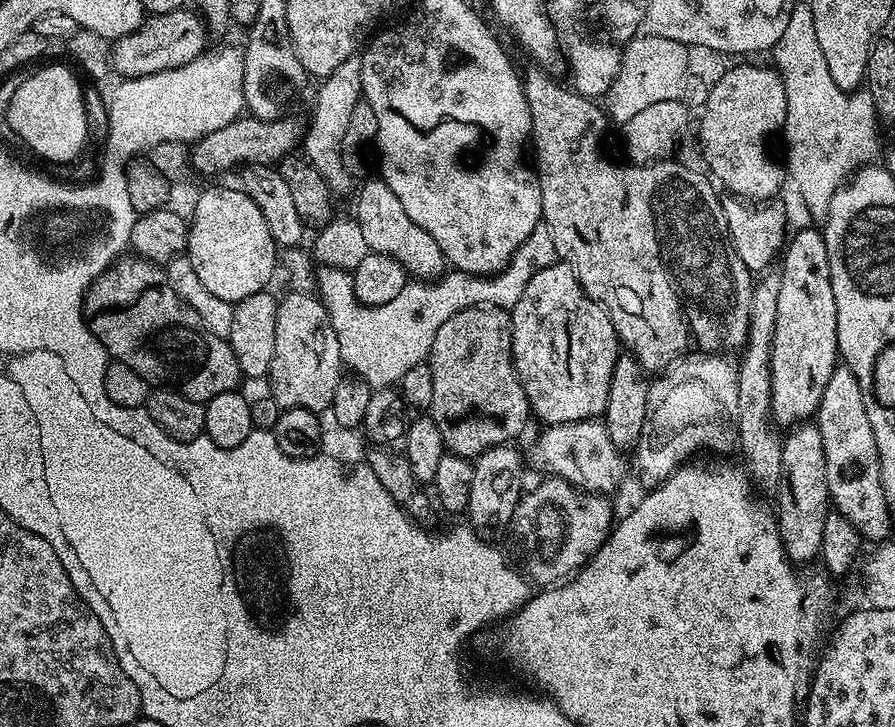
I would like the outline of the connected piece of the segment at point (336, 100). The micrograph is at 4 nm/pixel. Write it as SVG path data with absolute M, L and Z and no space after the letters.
M351 56L338 70L323 77L319 81L320 89L316 92L316 105L312 108L312 122L308 126L308 134L302 138L302 152L308 163L316 168L318 174L325 181L328 191L332 194L344 192L351 186L352 180L348 177L344 155L340 153L340 143L346 138L350 126L350 113L362 98L362 66L360 56Z

